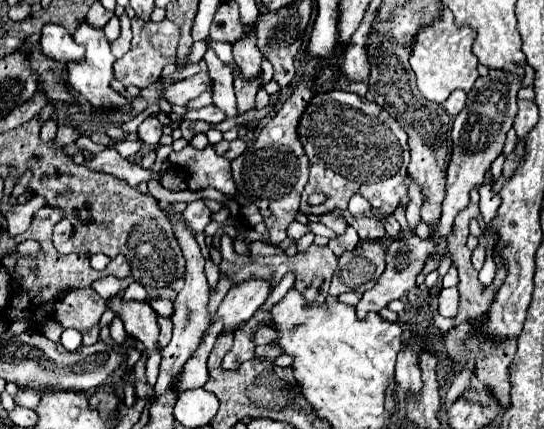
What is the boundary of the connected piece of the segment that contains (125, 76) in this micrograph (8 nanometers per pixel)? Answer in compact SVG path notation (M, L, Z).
M141 17L131 19L133 43L129 53L115 61L115 79L119 79L123 85L135 85L141 89L155 83L161 77L161 69L167 63L175 61L175 51L179 43L179 27L171 23L171 29L169 29L165 23L171 23L171 21L163 19L159 23L153 23L153 21L143 21Z

